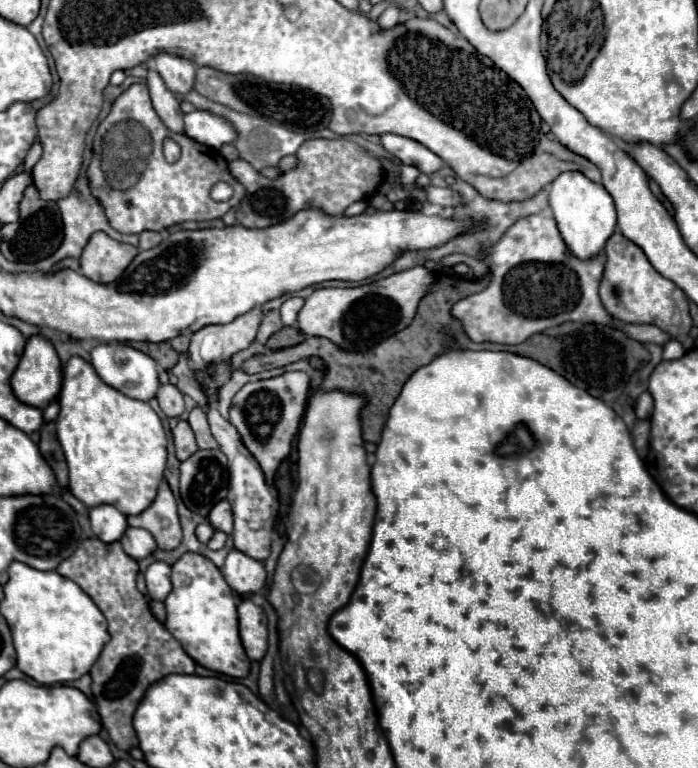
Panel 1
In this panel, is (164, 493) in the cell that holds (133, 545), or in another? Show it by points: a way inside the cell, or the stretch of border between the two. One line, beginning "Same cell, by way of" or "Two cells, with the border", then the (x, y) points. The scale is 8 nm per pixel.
Two cells, with the border (129, 526), (150, 531), (156, 540), (157, 549)

